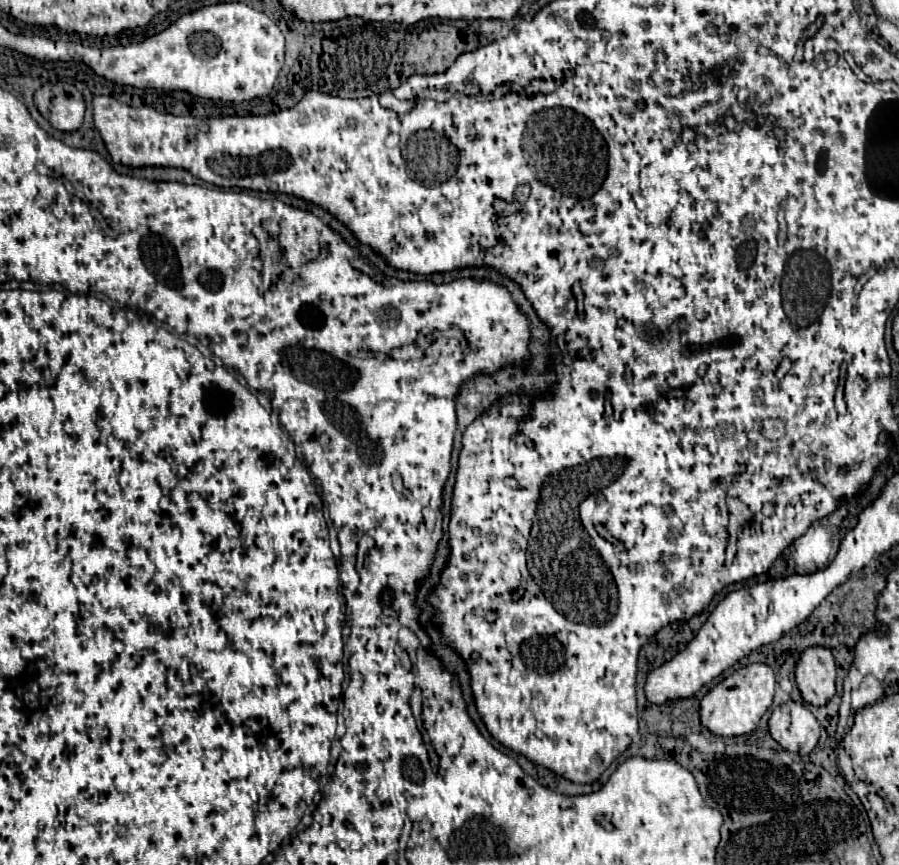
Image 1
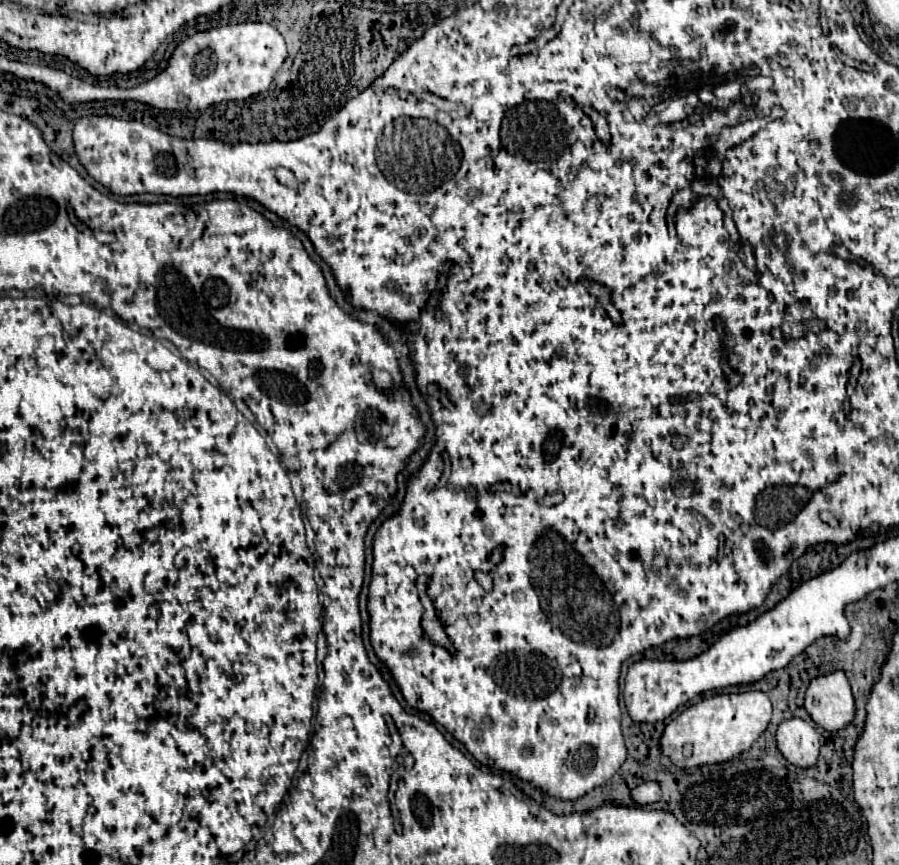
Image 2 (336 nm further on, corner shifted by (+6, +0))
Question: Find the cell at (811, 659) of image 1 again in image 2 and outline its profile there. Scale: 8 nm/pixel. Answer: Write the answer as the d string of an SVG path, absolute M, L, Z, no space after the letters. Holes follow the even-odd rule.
M843 672L811 680L805 694L805 710L827 732L843 730L855 716L855 700Z

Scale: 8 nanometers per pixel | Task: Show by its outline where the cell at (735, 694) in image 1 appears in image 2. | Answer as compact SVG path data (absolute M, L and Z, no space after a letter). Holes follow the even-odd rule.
M759 690L741 692L741 694L717 694L717 696L711 696L703 702L699 702L699 704L689 706L677 718L673 718L661 734L659 750L661 750L661 754L669 756L669 760L677 768L697 768L703 764L727 762L727 760L737 758L741 752L749 750L751 744L765 732L769 720L771 720L771 702L769 702L767 694L763 694Z

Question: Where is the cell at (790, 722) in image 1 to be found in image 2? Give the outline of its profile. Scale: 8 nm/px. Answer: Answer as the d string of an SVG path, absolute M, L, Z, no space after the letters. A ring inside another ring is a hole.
M791 718L777 728L779 752L797 768L811 768L819 758L819 734L813 724L801 718Z

